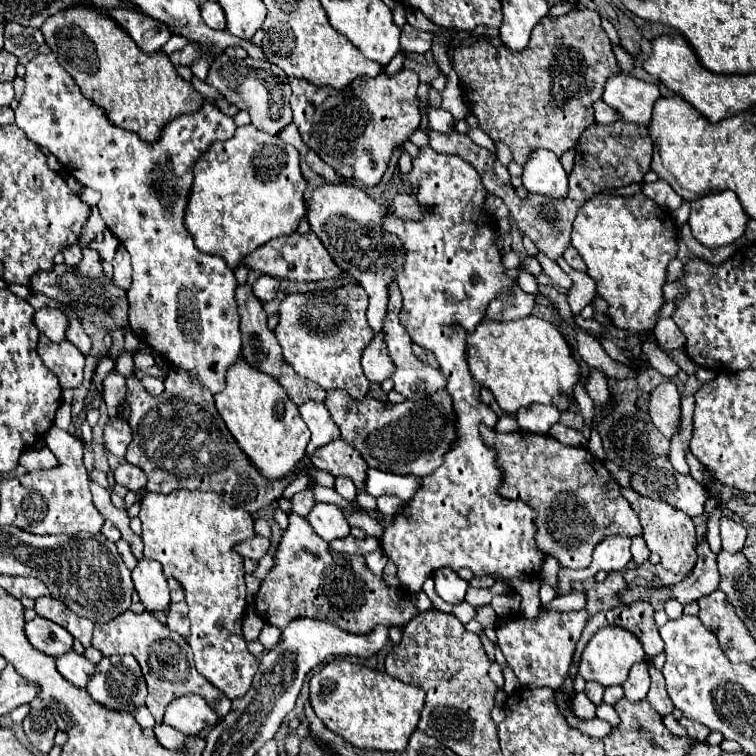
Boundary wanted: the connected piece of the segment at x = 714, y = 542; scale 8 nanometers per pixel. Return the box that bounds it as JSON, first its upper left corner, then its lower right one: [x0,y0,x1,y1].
[706,511,722,553]

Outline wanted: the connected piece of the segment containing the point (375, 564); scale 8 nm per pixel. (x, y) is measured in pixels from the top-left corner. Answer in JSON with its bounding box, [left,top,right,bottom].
[365,549,388,577]

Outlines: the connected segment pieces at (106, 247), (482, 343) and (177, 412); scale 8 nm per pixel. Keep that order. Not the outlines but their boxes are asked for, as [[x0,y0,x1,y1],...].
[[94,231,118,263],[466,315,580,415],[126,367,334,513]]

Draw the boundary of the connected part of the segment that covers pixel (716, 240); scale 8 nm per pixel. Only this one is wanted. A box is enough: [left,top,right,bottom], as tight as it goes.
[688,191,748,247]

